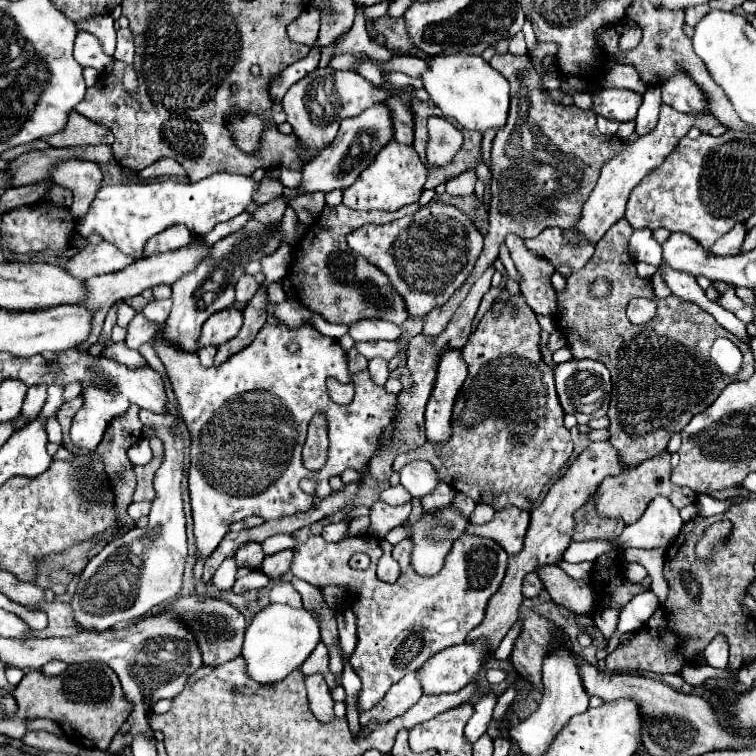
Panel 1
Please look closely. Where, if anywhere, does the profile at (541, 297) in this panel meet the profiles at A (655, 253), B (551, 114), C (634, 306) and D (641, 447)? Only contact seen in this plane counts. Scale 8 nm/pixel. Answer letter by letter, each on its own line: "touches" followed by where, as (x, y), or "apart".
A: apart
B: touches (512, 233)
C: apart
D: touches (556, 303)

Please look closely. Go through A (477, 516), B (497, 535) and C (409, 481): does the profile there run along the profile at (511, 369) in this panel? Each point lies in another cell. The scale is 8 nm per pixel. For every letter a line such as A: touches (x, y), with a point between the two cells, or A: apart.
A: touches (489, 505)
B: touches (512, 506)
C: touches (425, 461)

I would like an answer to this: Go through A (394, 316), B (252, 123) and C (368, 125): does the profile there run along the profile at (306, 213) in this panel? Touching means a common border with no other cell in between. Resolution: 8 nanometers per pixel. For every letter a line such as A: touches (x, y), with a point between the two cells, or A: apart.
A: touches (316, 215)
B: apart
C: touches (315, 192)

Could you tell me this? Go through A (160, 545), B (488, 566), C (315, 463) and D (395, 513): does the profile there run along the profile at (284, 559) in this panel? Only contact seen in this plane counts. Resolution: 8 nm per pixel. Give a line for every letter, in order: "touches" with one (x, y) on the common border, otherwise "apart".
A: apart
B: touches (290, 563)
C: apart
D: apart

